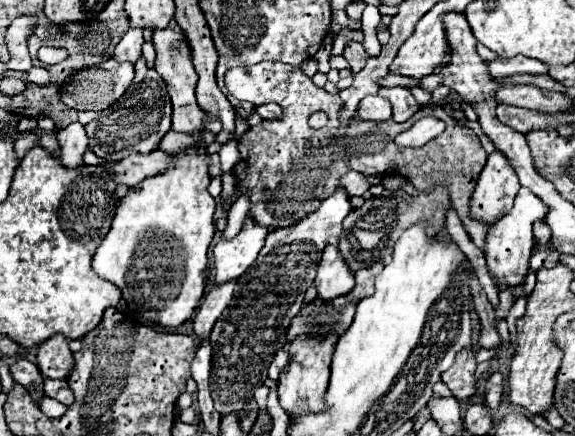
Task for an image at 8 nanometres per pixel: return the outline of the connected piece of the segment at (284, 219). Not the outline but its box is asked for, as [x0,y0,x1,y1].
[225,61,489,250]

